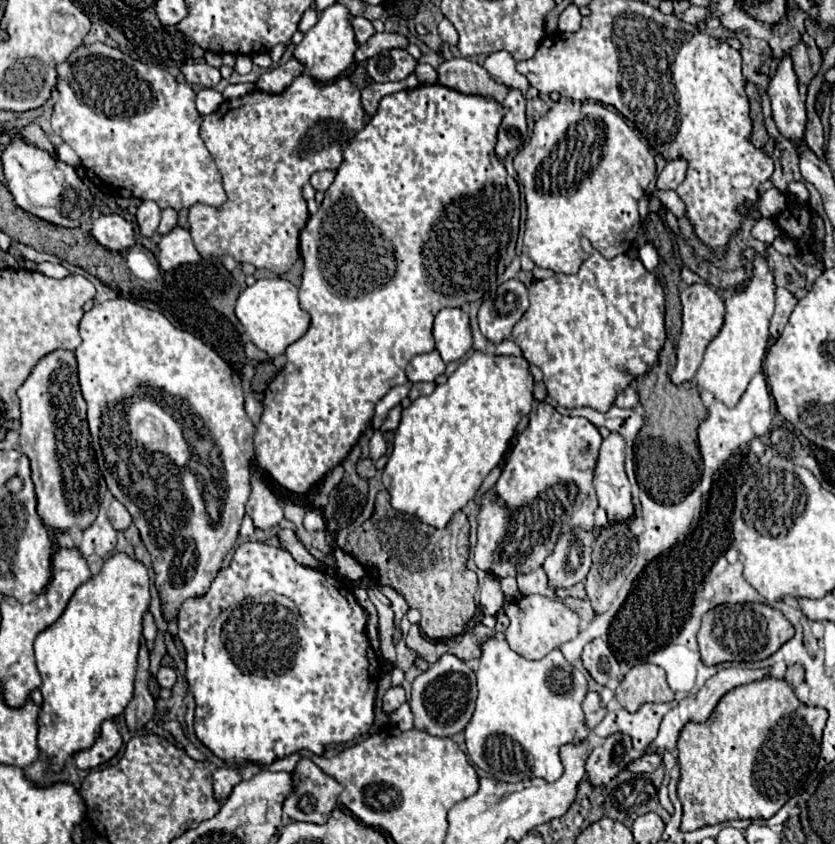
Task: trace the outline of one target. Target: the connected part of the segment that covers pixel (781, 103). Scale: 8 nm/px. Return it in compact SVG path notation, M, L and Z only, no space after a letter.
M783 58L775 76L771 78L769 98L771 98L773 120L779 132L787 138L803 142L807 116L805 116L805 104L799 98L797 76L793 72L791 58Z

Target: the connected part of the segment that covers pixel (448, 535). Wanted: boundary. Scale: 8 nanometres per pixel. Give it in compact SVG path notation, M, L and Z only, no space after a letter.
M381 490L377 494L375 514L371 516L371 520L367 520L361 528L357 528L355 532L349 534L353 558L361 566L365 566L367 574L377 584L395 588L407 600L409 608L415 608L421 612L419 628L423 632L423 638L443 640L443 638L451 638L451 636L461 634L465 624L477 612L477 606L473 600L473 594L477 590L477 576L475 576L475 572L469 572L465 566L465 562L469 558L469 520L467 520L467 514L457 512L443 530L437 530L437 528L421 522L419 518L415 518L411 514L405 514L405 512L391 508L389 500L391 500L389 492Z

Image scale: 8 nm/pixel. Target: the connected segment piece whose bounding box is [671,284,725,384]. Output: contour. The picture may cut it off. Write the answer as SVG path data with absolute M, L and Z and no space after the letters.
M707 284L687 286L681 292L681 304L683 304L683 328L681 328L681 336L679 336L679 344L677 344L677 366L671 374L673 384L681 384L681 382L695 378L695 372L699 370L699 364L703 362L705 348L721 330L723 314L725 314L721 296Z

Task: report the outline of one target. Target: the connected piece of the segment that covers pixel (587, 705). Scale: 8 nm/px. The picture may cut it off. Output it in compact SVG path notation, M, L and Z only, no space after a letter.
M587 692L587 696L585 696L585 700L583 700L581 708L583 708L585 724L587 724L587 728L589 728L589 730L593 730L593 728L603 720L603 716L607 714L607 710L605 710L605 708L601 708L599 694L597 694L597 692Z

